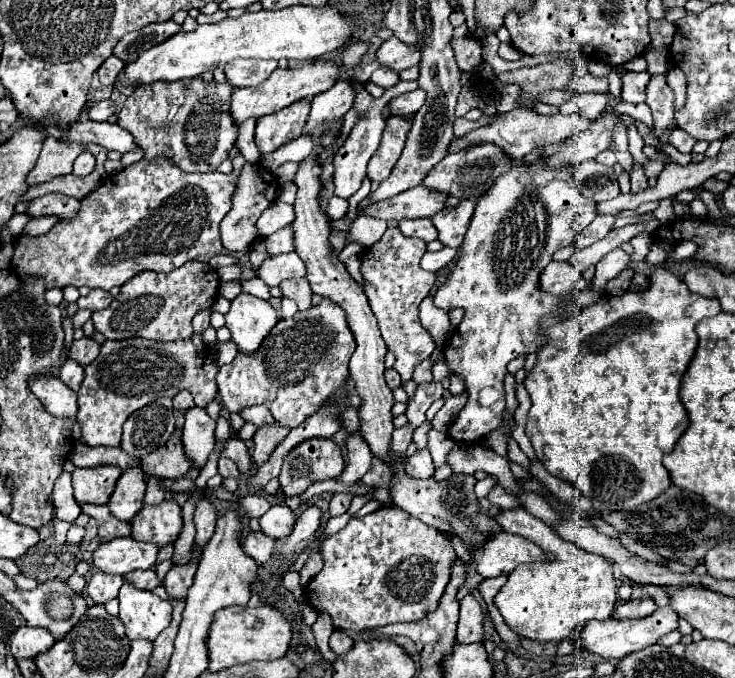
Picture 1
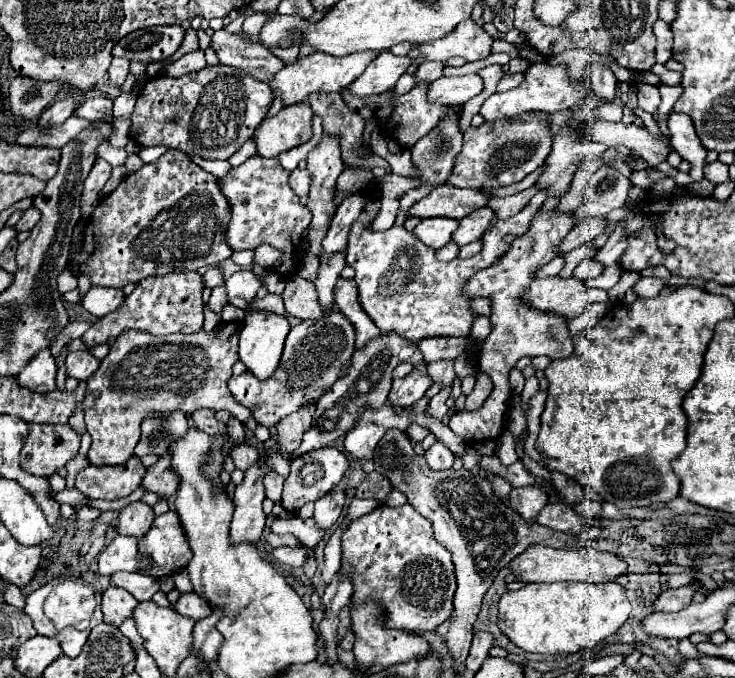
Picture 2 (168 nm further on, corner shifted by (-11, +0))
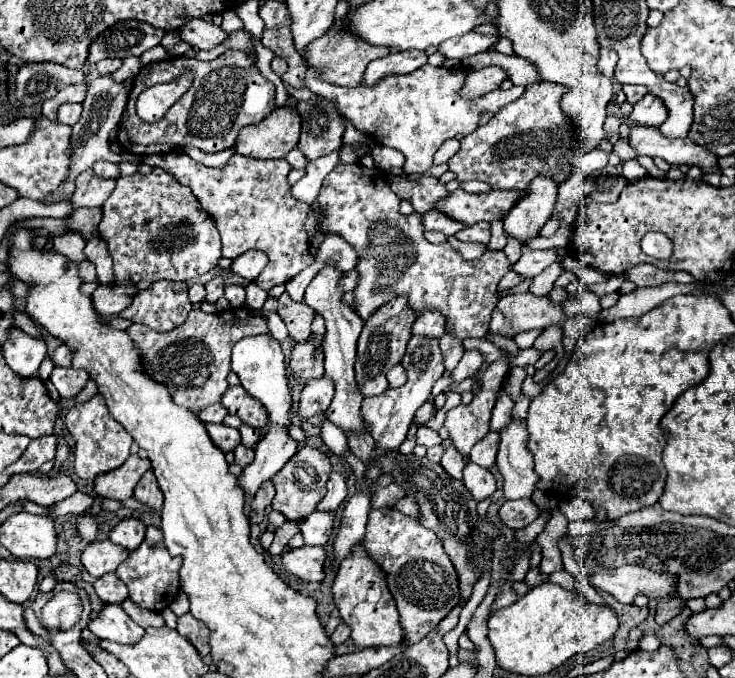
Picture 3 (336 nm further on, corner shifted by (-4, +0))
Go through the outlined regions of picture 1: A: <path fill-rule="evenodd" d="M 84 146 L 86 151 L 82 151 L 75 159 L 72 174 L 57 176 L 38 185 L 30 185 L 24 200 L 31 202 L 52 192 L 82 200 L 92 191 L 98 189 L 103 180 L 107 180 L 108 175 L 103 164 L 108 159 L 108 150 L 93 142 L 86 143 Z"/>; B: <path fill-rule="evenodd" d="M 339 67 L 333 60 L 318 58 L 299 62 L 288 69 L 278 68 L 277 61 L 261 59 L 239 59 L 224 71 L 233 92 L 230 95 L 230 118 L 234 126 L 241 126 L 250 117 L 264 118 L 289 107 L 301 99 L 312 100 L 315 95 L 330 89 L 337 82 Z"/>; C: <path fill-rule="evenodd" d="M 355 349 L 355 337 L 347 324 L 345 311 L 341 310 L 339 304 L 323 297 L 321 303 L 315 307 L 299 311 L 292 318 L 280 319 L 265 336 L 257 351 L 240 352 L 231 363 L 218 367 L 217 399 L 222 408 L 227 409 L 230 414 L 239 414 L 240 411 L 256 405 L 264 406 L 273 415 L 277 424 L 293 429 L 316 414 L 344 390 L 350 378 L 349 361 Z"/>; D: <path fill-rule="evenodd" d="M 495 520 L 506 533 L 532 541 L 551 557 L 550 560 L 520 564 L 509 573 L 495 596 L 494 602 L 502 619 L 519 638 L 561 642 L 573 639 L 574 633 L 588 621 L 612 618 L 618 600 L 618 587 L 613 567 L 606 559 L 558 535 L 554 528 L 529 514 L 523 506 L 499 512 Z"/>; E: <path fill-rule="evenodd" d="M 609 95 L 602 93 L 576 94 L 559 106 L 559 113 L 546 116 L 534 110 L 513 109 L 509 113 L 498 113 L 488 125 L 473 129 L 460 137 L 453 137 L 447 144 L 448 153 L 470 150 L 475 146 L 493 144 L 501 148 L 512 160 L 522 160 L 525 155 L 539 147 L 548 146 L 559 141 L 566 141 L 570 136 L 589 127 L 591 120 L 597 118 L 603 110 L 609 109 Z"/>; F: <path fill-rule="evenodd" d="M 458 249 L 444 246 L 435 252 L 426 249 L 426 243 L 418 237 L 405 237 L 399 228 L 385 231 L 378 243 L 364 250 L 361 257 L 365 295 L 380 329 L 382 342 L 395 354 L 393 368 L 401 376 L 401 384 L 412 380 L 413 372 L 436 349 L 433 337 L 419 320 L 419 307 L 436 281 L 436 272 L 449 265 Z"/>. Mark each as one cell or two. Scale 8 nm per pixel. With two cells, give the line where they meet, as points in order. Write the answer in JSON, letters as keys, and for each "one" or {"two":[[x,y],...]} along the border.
{"A":{"two":[[86,150],[92,154],[95,160],[92,170],[86,175],[72,174]]},"B":{"two":[[277,67],[265,80],[255,86],[233,88]]},"C":"one","D":"one","E":{"two":[[559,112],[563,114],[578,114],[590,120]]},"F":{"two":[[427,251],[421,256],[418,265],[424,270],[435,274]]}}

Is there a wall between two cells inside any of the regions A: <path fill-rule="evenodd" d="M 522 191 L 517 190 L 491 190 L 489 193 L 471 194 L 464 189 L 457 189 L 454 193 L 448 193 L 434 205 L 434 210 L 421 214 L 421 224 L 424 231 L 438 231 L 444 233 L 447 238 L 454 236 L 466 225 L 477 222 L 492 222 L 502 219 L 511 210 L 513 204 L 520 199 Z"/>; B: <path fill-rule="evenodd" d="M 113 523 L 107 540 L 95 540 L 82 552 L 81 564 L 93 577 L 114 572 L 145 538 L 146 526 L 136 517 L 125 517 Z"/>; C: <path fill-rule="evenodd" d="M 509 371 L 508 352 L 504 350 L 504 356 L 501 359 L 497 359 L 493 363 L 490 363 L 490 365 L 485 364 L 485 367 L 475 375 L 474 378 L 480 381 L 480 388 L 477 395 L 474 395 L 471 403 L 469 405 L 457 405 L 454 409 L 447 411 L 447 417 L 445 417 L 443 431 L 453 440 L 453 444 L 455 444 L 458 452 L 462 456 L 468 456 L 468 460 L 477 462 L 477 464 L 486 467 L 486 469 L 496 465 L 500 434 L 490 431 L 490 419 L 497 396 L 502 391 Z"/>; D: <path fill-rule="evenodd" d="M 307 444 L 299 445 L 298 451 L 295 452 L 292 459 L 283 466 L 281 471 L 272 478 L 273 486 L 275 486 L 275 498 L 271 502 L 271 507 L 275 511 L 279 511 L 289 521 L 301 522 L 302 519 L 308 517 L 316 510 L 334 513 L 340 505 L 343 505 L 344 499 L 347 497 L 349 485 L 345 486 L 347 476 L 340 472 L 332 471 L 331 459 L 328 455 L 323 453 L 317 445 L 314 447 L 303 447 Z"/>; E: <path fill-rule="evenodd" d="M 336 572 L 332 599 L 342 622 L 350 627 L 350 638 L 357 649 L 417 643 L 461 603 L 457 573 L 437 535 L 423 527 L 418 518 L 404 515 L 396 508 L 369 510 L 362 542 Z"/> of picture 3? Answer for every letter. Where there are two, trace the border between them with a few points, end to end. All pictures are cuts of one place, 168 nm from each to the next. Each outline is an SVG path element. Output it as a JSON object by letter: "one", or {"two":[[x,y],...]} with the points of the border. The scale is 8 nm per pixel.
{"A":{"two":[[434,210],[440,210],[465,225]]},"B":{"two":[[108,539],[123,546],[129,552]]},"C":{"two":[[489,429],[470,449],[468,456]]},"D":{"two":[[332,471],[325,486],[326,491],[316,505],[316,509]]},"E":{"two":[[362,542],[365,553],[384,574],[406,644]]}}

